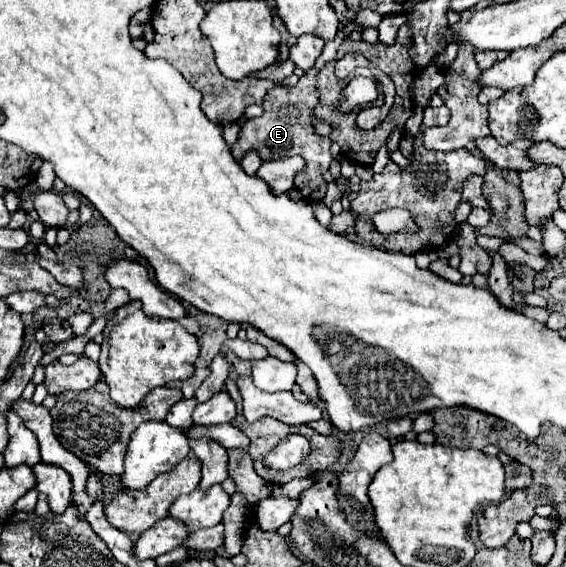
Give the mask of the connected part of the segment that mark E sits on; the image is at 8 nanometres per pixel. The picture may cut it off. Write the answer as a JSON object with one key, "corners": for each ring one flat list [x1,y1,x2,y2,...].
{"corners":[[334,40,326,42,324,52,318,56,316,66,314,66,314,84,308,78,300,78,296,86,284,88,284,86,274,86,270,92,266,92,262,108,264,114,256,120,246,120,246,124,242,126,242,132,238,134,238,142,232,146,232,154,236,156,236,160,242,158,242,152,246,150,260,150,260,156,264,160,278,160,278,158,290,158,290,156,302,156,306,160,306,168,302,172,298,172,294,184,296,190,302,192,304,200,308,202,318,202,324,198,326,194,326,182,322,178,322,172,328,170,330,166,330,140,322,138,314,132,312,128,312,112,318,106,318,92,316,92,316,72,330,60,336,60,336,50,340,44,336,44]]}

